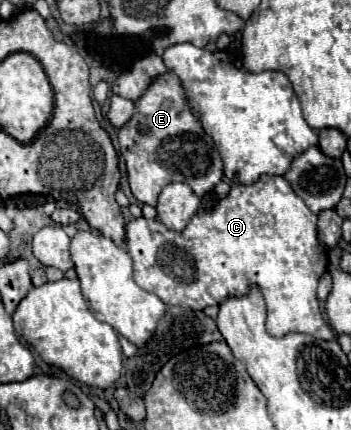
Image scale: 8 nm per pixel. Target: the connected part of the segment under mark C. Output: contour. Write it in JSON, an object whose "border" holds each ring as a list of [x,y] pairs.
{"border":[[[261,175],[249,185],[231,183],[229,195],[219,199],[211,211],[199,211],[183,231],[171,231],[157,219],[145,217],[131,219],[125,231],[135,283],[145,291],[155,293],[163,303],[199,311],[209,305],[219,305],[225,297],[239,297],[251,287],[257,287],[267,303],[267,331],[273,337],[305,333],[323,341],[335,339],[335,331],[327,323],[317,299],[319,277],[329,265],[327,249],[317,235],[317,215],[307,209],[303,199],[291,191],[291,185],[283,177]]]}

